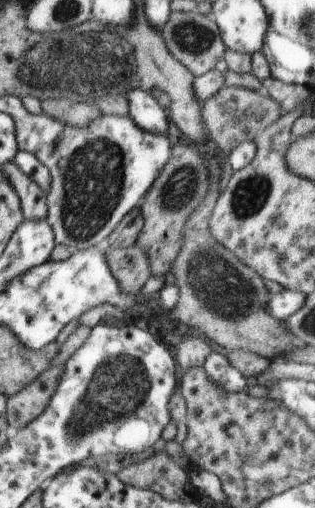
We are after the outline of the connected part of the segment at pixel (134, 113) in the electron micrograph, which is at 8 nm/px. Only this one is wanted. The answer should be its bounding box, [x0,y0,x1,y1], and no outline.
[124,88,169,134]

